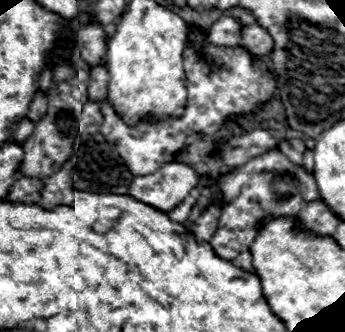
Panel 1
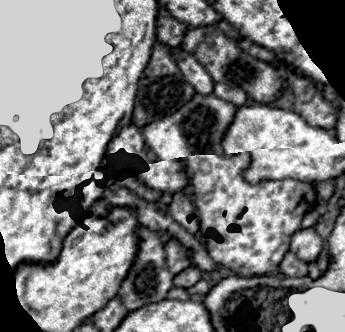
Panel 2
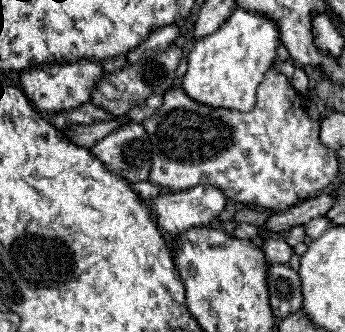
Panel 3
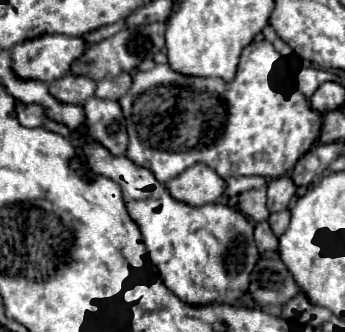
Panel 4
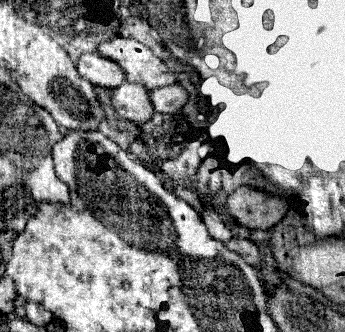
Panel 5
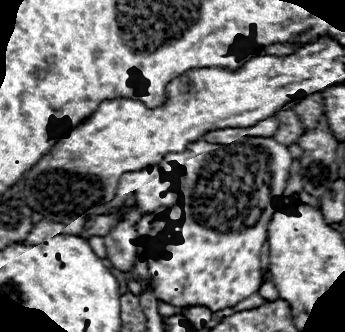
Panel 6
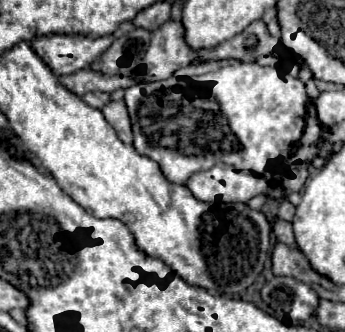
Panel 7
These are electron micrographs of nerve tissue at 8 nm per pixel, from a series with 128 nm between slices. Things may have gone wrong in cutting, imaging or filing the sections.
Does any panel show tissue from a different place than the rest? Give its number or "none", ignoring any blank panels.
5

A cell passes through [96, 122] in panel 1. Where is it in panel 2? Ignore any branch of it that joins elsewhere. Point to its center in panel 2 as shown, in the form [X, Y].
[196, 75]

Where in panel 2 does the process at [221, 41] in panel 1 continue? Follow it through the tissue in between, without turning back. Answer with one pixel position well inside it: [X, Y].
[306, 245]

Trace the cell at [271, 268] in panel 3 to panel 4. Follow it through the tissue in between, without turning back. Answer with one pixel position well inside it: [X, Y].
[273, 285]

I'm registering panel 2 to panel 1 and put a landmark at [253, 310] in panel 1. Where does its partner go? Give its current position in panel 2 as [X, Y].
[20, 233]

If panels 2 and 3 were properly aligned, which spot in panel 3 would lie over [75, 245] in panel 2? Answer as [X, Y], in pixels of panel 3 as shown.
[214, 329]

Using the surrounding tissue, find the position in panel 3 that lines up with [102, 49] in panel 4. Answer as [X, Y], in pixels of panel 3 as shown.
[124, 76]

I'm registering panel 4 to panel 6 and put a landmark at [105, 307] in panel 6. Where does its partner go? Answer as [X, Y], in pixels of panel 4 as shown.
[339, 180]

